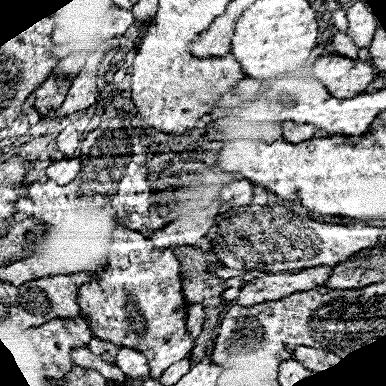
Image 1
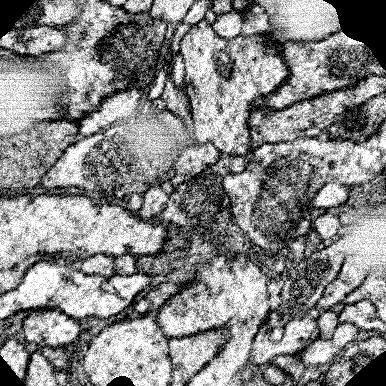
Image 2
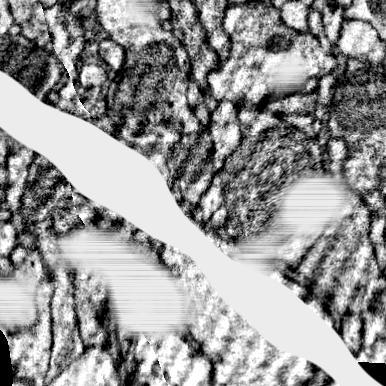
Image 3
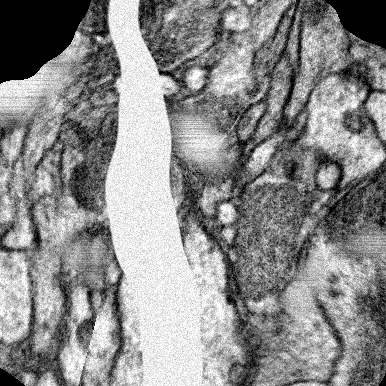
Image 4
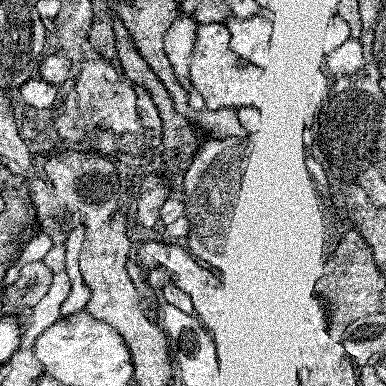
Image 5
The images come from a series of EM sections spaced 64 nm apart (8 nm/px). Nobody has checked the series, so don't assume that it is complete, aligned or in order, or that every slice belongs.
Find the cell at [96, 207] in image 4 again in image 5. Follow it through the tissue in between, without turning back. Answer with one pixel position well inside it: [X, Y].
[85, 190]

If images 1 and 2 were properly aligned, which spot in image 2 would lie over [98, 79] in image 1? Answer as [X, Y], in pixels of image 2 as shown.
[307, 283]

